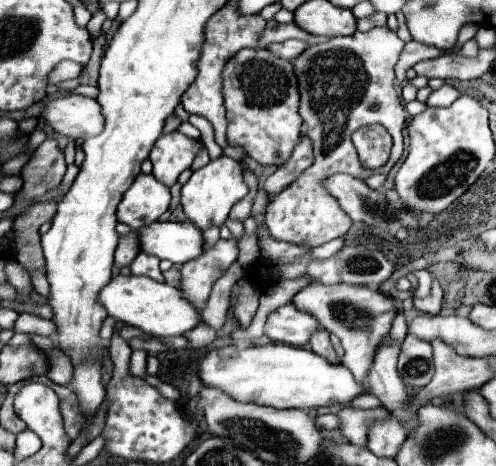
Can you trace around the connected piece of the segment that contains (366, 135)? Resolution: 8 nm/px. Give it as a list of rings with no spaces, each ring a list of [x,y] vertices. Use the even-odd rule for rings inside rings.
[[[367,124],[365,128],[353,132],[353,144],[365,168],[379,168],[389,160],[391,136],[379,124]]]

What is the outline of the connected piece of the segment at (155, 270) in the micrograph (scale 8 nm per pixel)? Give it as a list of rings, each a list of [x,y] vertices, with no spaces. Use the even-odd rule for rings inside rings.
[[[141,252],[133,260],[131,274],[135,274],[135,276],[149,276],[149,278],[153,278],[157,282],[163,282],[163,274],[159,270],[159,258],[155,258],[151,254],[145,254],[145,252]]]

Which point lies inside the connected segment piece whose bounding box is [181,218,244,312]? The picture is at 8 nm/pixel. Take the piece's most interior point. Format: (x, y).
(198, 276)

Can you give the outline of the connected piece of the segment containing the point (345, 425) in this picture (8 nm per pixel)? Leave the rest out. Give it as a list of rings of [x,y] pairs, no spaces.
[[[341,408],[337,412],[339,418],[339,430],[341,434],[357,446],[365,446],[367,444],[367,430],[371,420],[375,420],[377,416],[385,416],[385,408],[375,408],[375,410],[353,410],[353,408]]]

